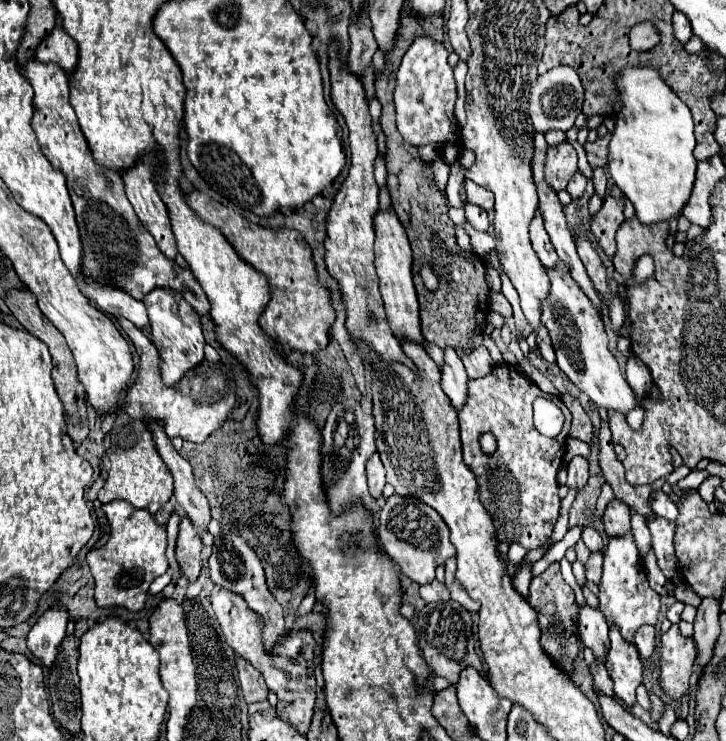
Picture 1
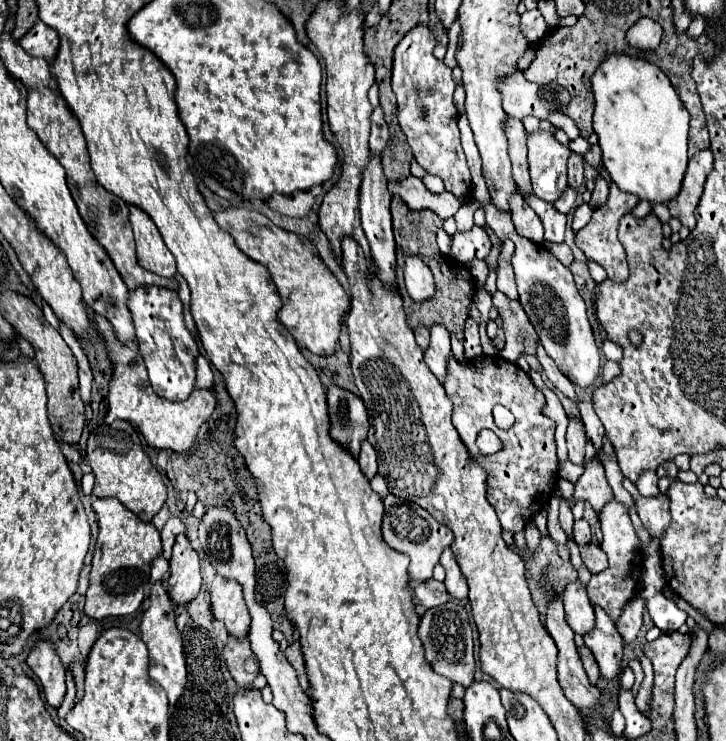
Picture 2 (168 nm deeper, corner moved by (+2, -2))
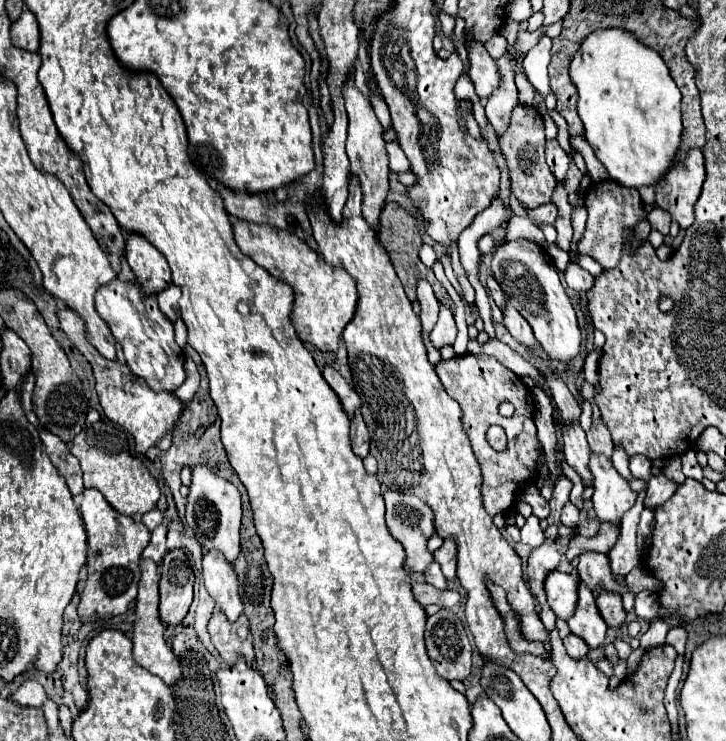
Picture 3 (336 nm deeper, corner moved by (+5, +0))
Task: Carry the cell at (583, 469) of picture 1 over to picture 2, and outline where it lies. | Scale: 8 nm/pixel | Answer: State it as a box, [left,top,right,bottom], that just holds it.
[566,418,586,464]

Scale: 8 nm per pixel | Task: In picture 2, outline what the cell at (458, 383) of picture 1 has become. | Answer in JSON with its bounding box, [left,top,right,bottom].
[424,324,452,382]

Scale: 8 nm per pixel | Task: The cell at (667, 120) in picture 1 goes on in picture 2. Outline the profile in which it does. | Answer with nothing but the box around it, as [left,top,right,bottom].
[592,52,688,202]

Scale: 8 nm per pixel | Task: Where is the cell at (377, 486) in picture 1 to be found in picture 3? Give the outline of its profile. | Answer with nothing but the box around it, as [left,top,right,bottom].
[351,412,369,458]

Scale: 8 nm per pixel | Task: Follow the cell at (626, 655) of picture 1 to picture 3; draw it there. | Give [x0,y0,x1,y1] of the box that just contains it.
[567,582,607,648]

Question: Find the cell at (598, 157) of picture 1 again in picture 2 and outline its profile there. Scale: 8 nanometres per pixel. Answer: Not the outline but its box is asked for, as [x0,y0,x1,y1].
[568,154,584,190]

